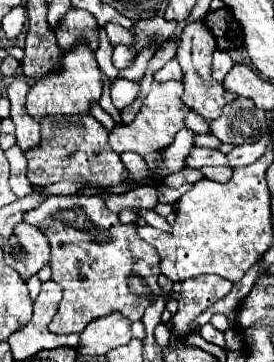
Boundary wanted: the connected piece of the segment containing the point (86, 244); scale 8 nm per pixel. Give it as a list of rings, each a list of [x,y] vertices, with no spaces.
[[[51,196],[39,208],[25,214],[25,222],[37,226],[51,244],[51,280],[63,288],[63,300],[59,304],[59,312],[49,324],[49,332],[53,334],[81,334],[85,326],[97,318],[103,318],[111,312],[119,312],[131,322],[141,320],[143,310],[159,296],[169,300],[169,296],[159,288],[159,254],[155,246],[147,244],[135,232],[137,224],[121,224],[119,216],[111,212],[105,204],[105,198],[95,196]]]

